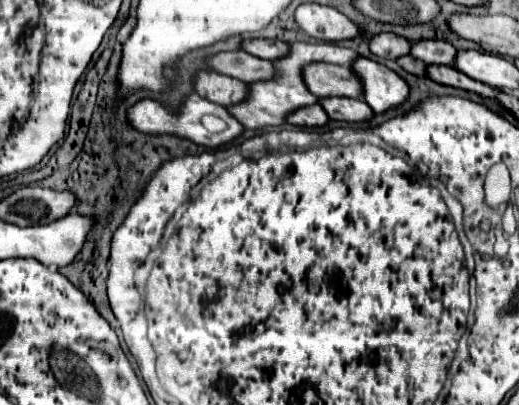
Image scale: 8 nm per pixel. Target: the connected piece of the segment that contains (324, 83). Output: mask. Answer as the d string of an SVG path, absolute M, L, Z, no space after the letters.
M314 62L302 68L302 80L310 94L320 96L354 96L360 98L360 84L348 66Z

